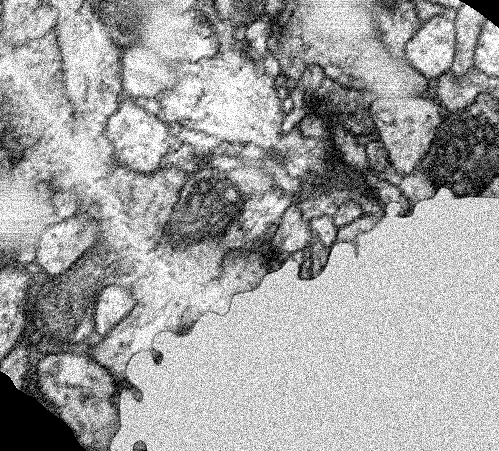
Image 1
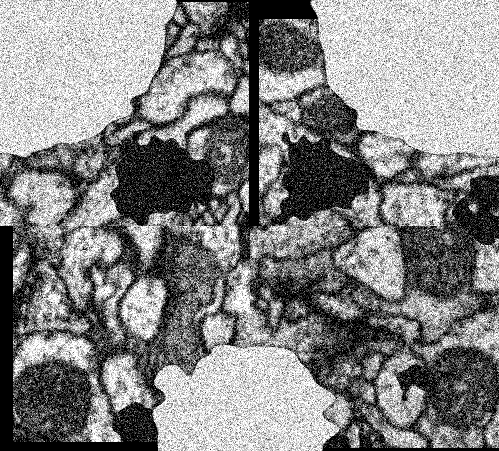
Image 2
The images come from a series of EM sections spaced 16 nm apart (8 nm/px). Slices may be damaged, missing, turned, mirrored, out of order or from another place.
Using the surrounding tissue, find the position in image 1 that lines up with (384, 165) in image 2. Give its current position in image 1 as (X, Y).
(137, 83)

